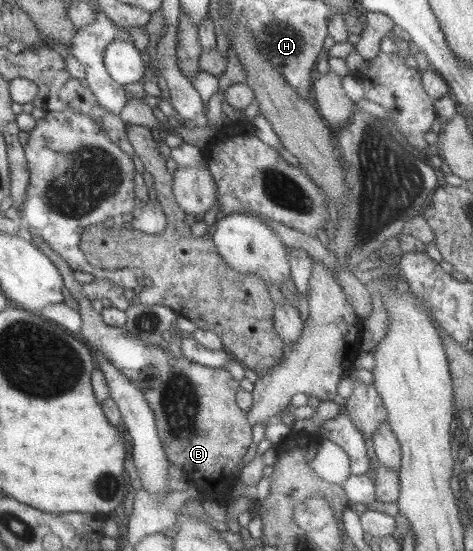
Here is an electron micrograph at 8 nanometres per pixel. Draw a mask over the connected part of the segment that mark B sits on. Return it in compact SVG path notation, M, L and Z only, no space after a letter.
M25 231L24 234L39 251L43 252L43 255L47 256L47 259L51 260L61 276L63 287L68 289L71 297L77 302L77 311L82 321L78 331L81 339L88 343L89 347L100 351L105 359L137 387L147 400L149 409L153 412L156 430L168 462L181 469L187 475L190 483L194 484L204 497L226 505L230 500L229 493L232 484L236 481L237 471L241 467L241 457L247 451L247 447L251 445L251 426L247 421L246 412L239 409L235 401L235 394L239 388L238 382L231 378L224 368L204 367L204 365L189 361L182 356L175 358L171 352L165 352L157 345L143 343L124 327L111 327L103 323L100 313L93 310L91 302L81 291L82 284L75 280L73 270L63 261L63 258L56 254L39 236L34 236L29 231Z

